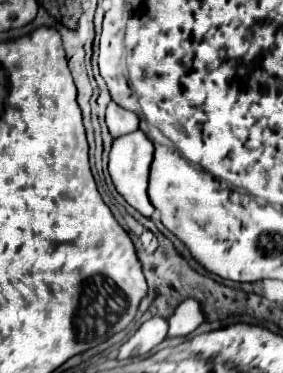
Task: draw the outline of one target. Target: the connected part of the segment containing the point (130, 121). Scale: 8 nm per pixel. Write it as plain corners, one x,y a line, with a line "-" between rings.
110,102
106,108
106,124
108,124
112,138
118,138
118,136
130,134
138,128
138,116
134,112
118,106
116,102

